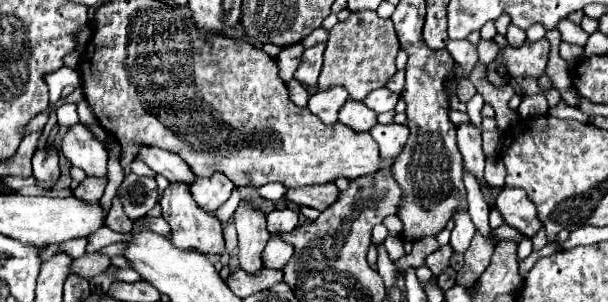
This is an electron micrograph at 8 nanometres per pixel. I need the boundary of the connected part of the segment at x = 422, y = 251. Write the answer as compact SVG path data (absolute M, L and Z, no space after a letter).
M427 236L413 243L412 252L408 255L403 256L401 260L397 260L397 268L407 268L409 266L419 267L425 263L425 259L428 255L439 249L439 244L437 243L435 237Z

